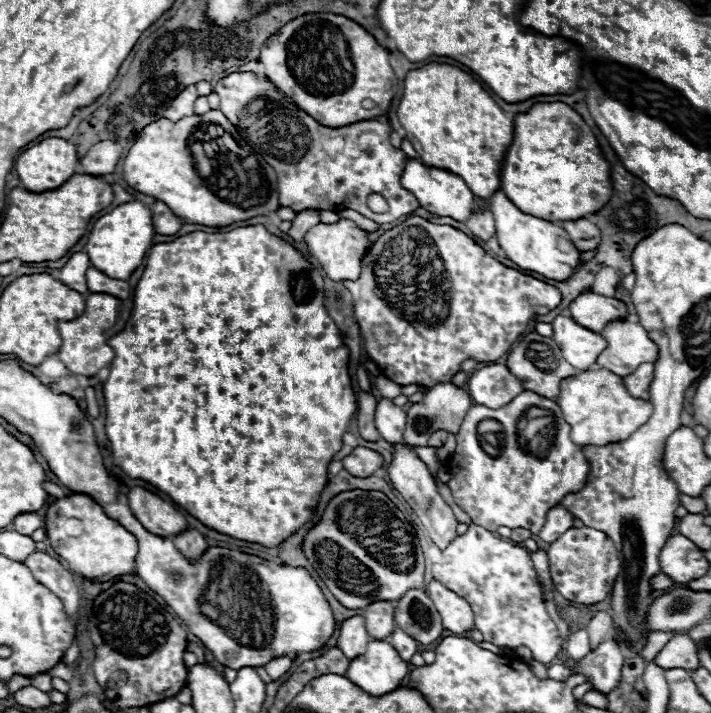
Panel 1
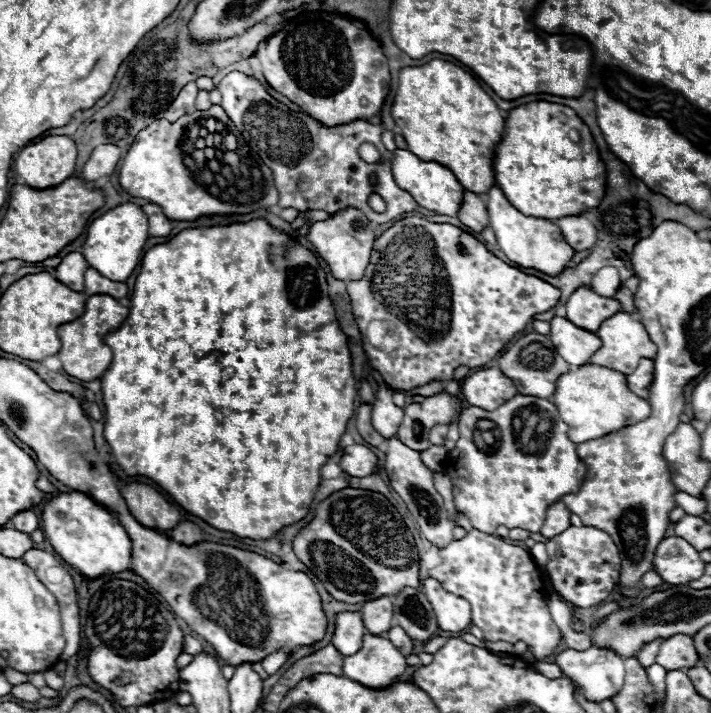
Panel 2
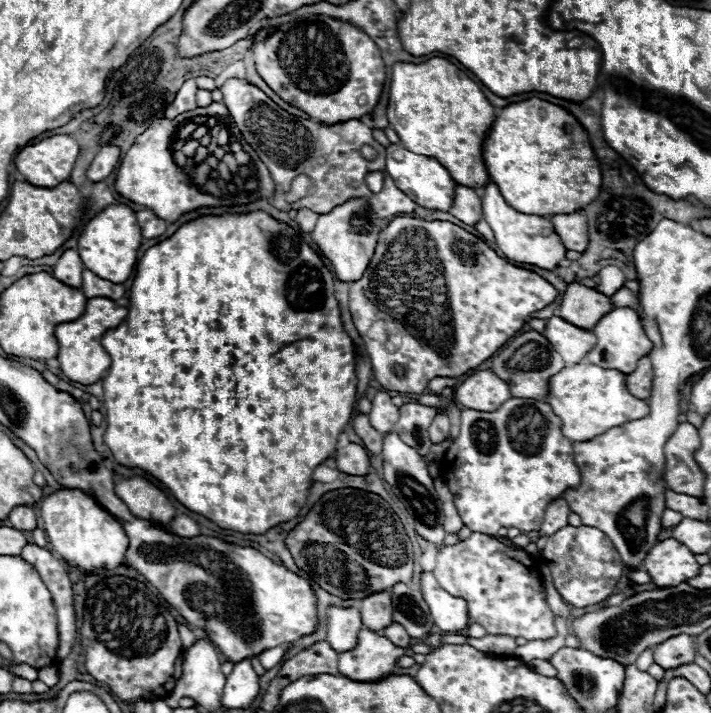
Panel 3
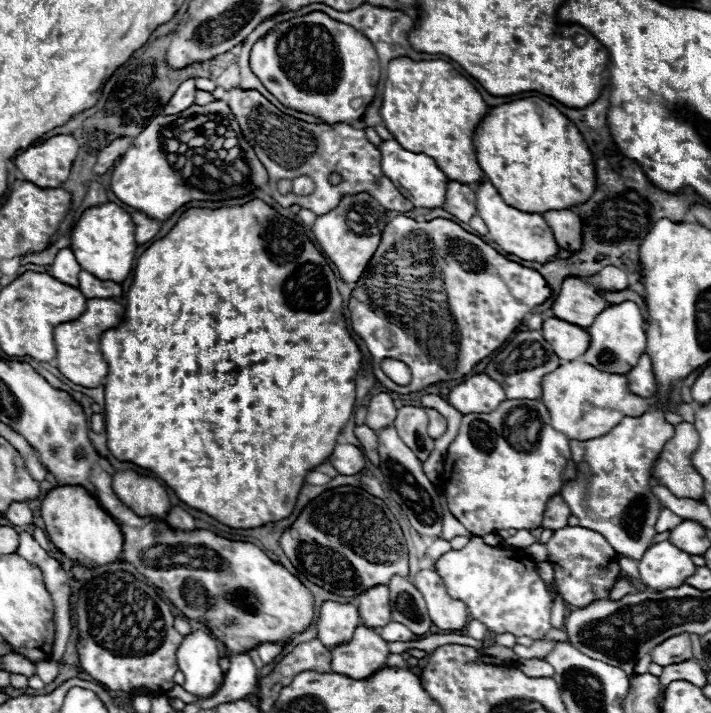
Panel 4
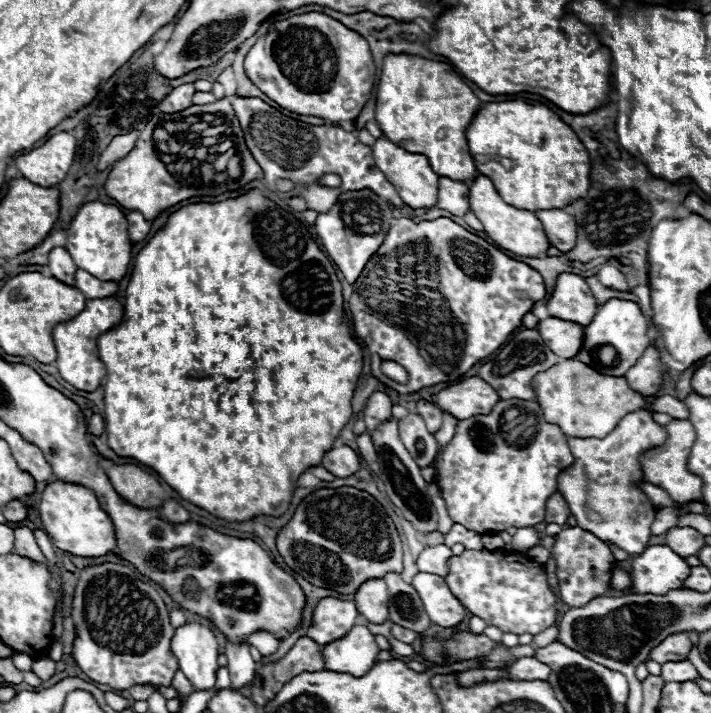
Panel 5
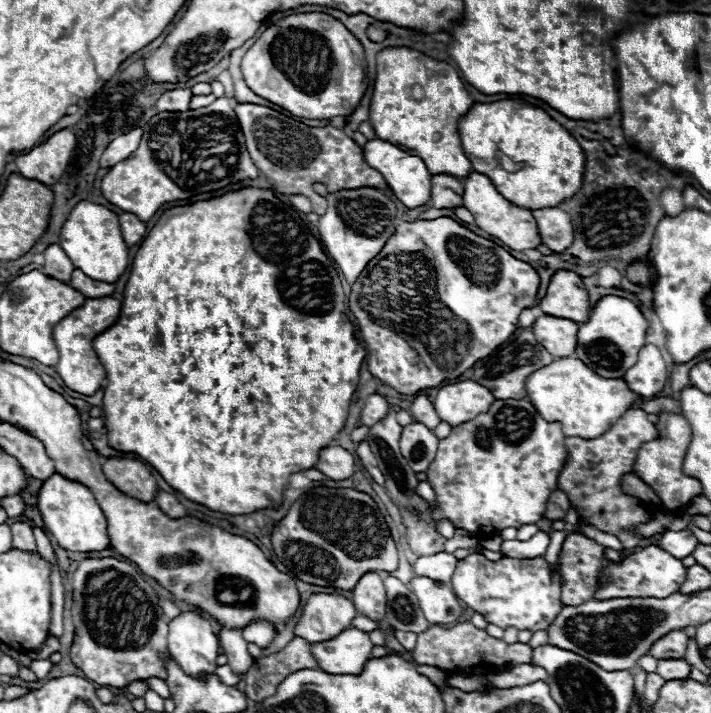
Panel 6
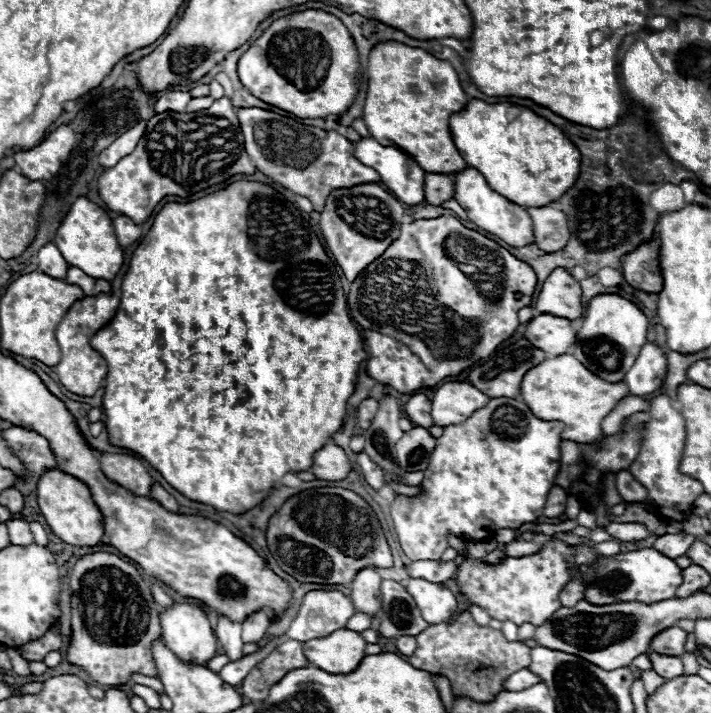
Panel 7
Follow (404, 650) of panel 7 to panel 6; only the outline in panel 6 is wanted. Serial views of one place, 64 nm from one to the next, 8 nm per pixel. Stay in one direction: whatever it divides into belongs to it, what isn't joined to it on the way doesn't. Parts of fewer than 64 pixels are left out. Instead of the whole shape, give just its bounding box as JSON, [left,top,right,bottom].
[396,632,416,652]

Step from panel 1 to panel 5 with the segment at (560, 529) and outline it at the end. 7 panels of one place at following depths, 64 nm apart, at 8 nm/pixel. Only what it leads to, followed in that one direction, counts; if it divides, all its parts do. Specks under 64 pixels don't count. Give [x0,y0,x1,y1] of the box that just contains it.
[546,492,570,524]

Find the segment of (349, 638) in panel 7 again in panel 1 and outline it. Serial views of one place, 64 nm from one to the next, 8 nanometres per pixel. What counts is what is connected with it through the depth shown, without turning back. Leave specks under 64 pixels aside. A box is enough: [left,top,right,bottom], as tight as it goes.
[346,640,408,696]

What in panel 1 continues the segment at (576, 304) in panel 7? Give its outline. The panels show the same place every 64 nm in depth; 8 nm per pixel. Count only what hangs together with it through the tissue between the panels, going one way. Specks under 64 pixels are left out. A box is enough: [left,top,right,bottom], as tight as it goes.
[568,292,628,332]

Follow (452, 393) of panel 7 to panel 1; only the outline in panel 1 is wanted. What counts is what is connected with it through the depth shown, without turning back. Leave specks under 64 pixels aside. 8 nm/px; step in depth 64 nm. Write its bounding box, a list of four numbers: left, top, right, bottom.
[466,364,522,408]

